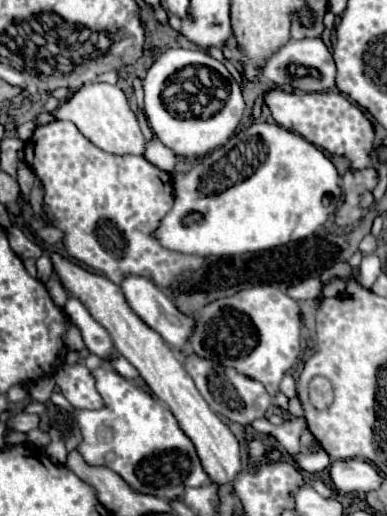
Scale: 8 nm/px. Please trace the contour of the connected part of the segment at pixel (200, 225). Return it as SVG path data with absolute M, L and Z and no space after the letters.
M252 124L222 148L210 152L190 172L176 174L176 202L152 236L172 252L227 258L306 238L336 212L340 202L340 174L322 150L278 124Z

